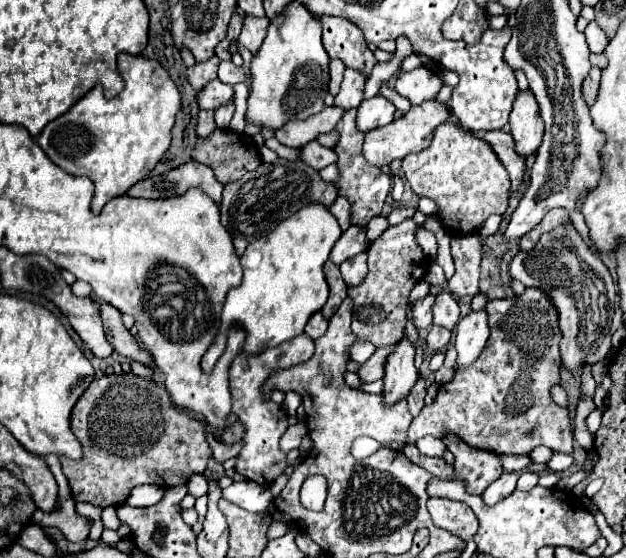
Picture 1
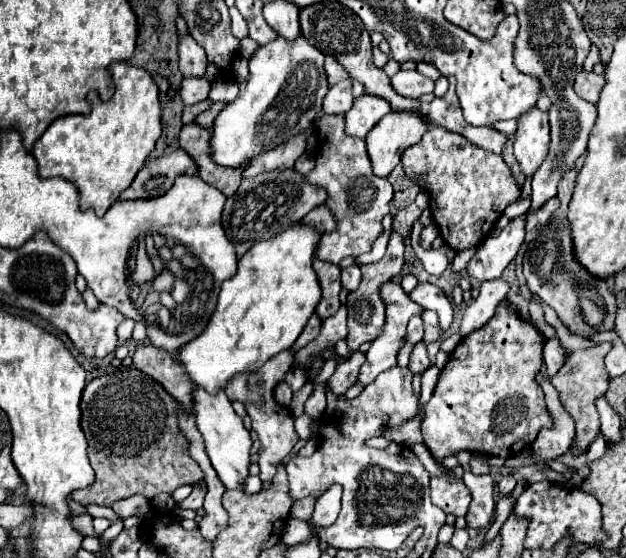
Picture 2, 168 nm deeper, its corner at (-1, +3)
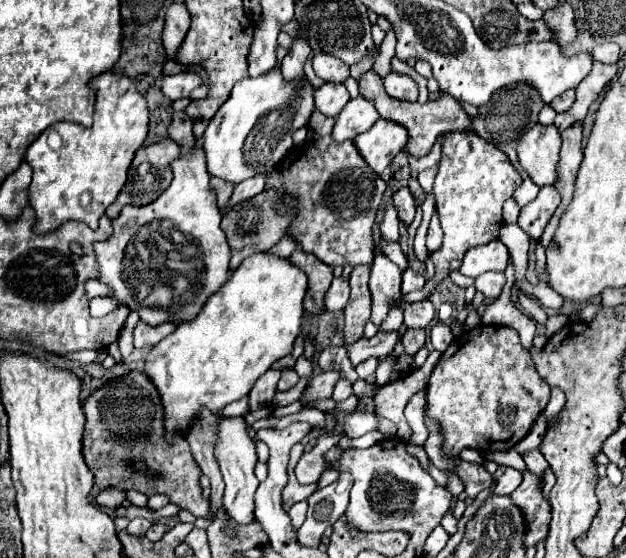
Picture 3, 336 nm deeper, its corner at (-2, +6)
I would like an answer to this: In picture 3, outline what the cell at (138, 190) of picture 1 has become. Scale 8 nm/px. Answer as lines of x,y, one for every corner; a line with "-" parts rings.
165,138
161,142
155,142
155,144
149,144
149,146
141,146
131,162
131,168
129,168
129,176
127,176
127,182
125,186
121,188
117,200
107,208
107,216
113,220
119,216
121,208
131,204
131,206
145,206
145,204
151,204
153,200
157,200
161,196
161,192
165,192
171,184
171,162
181,154
181,148

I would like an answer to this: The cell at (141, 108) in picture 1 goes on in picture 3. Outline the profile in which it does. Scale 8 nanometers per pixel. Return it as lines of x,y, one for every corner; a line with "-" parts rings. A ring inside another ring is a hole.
111,72
101,74
91,80
89,84
95,88
95,114
93,114
93,126
81,128
79,124
69,122
57,122
47,128
25,152
25,162
33,170
33,180
29,184
29,206
35,210
35,234
49,234
57,230
61,224
69,220
77,220
87,224
89,228
97,230
99,218
105,214
107,206
115,202
119,190
123,188
127,180
129,164
137,152
137,148
143,144
147,136
147,124
149,124
149,110
145,104
145,98
135,90
133,80
127,76
113,76
-
83,192
91,192
91,204
81,206
79,196

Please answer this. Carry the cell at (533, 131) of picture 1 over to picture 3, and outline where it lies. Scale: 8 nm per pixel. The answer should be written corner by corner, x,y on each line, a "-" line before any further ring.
535,124
529,128
517,146
519,162
525,168
527,176
537,184
553,184
557,182
557,164
559,164
561,136
555,126

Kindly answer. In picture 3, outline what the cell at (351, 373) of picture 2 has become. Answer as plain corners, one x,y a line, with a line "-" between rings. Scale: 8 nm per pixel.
321,372
315,374
309,386
303,390
299,400
317,400
317,398
331,398
333,386
339,380
339,372

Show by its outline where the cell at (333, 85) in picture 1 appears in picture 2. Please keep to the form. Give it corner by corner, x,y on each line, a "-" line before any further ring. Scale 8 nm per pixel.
332,55
326,57
326,65
324,67
326,67
326,75
328,75
330,85
336,85
342,79
348,79
348,73
344,71
344,67
340,67
340,63
336,63
336,59
332,59

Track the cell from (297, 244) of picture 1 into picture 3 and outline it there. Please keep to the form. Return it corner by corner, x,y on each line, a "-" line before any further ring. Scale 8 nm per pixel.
265,252
249,256
241,266
229,276
229,280
215,292
201,312
175,328
165,340
157,342
145,358
145,374
159,390
163,408
165,408
165,440
173,442
173,436
185,436
191,426
201,416
201,410
207,408
213,414
219,414
233,400
241,400
253,388
257,376
267,372
273,362
283,356
289,356
293,350
293,340
301,330
303,316
303,296
305,296
305,274
299,268
293,268
289,260
277,260

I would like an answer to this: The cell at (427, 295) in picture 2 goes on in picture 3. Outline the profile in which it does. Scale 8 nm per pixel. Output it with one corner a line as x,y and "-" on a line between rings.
407,266
407,270
403,270
403,282
401,282
401,292
403,294
409,294
413,290
419,290
425,286
425,278
415,272
411,266

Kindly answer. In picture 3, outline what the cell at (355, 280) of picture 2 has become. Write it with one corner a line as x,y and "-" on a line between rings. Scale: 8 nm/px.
335,278
325,294
325,308
329,312
339,312
345,308
347,300
349,300
349,282
345,282
343,278

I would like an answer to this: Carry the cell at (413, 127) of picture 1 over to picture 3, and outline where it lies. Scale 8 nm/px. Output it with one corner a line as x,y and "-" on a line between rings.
379,118
371,126
371,130
357,136
353,144
363,156
363,160
377,174
381,174
395,158
395,154
405,148
405,128
401,128
401,124
393,124
389,120

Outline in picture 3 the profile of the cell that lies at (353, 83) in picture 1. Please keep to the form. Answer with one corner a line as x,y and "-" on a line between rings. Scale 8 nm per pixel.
325,82
321,88
313,92
313,96
315,96
315,108
331,118
335,118
341,112
341,108
349,102
349,92
345,90
345,86
333,82

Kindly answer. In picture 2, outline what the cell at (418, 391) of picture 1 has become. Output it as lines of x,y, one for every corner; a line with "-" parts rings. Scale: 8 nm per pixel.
420,341
414,351
412,351
412,359
410,359
410,371
414,375
422,375
428,367
430,367
430,361
428,361
428,355
426,355
426,343

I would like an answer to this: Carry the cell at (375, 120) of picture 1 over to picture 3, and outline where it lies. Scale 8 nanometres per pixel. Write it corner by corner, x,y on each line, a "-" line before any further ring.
357,96
345,104
341,114
335,118
333,126
333,140
353,140
357,134
367,132
375,122
379,120
377,108
373,108
371,100
365,100
363,96

